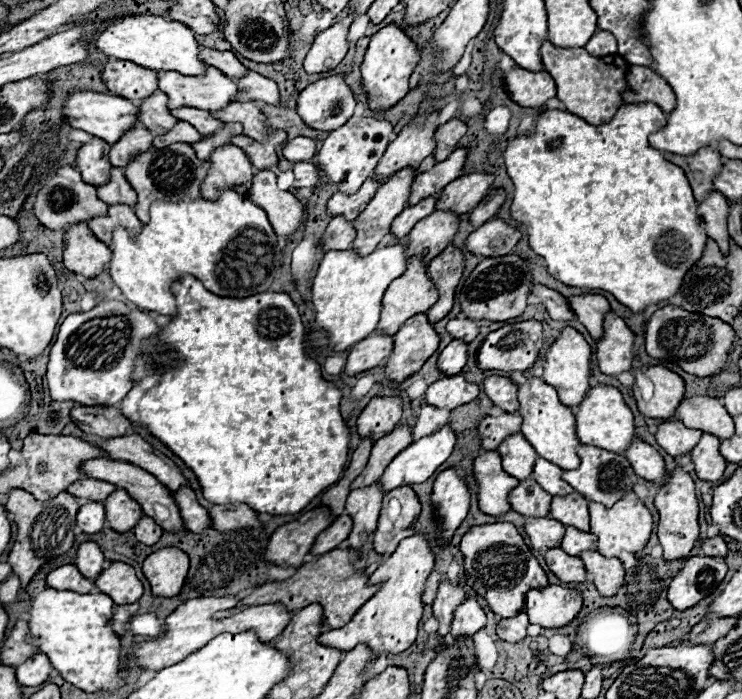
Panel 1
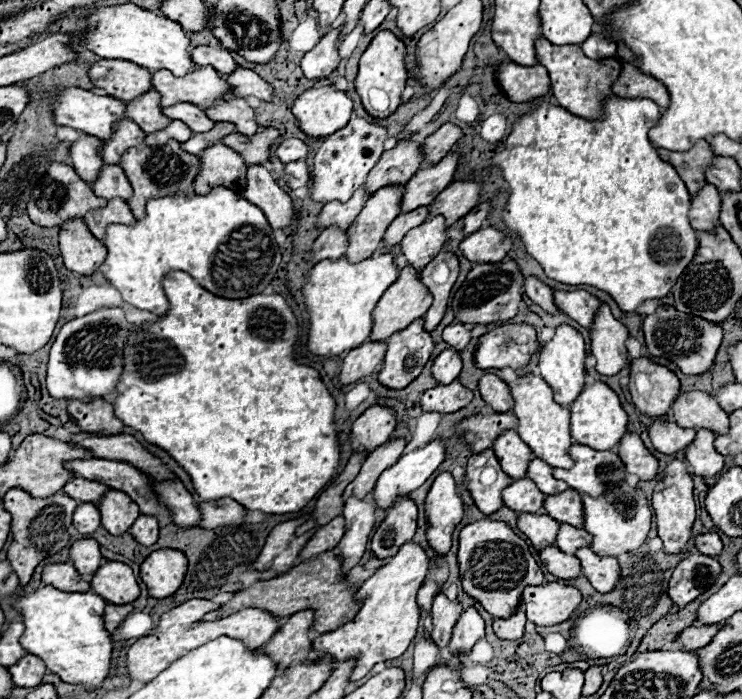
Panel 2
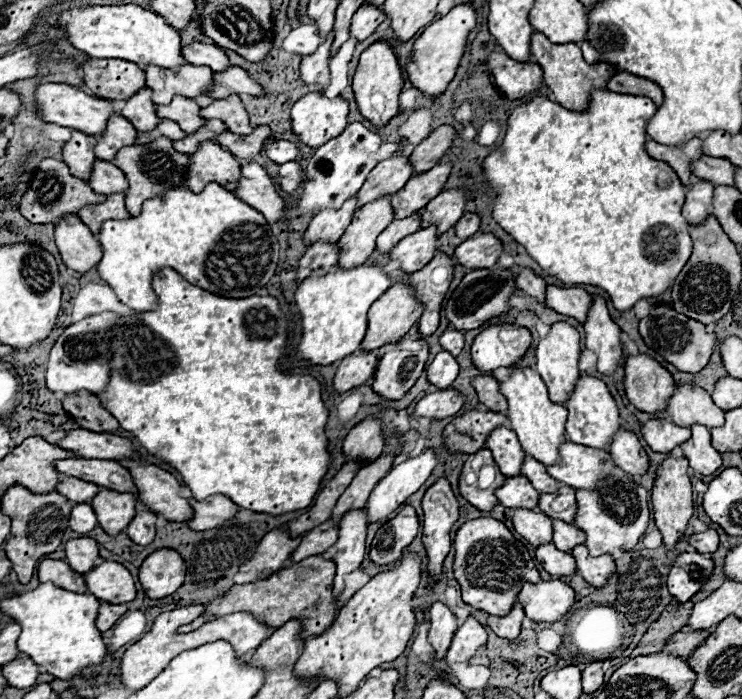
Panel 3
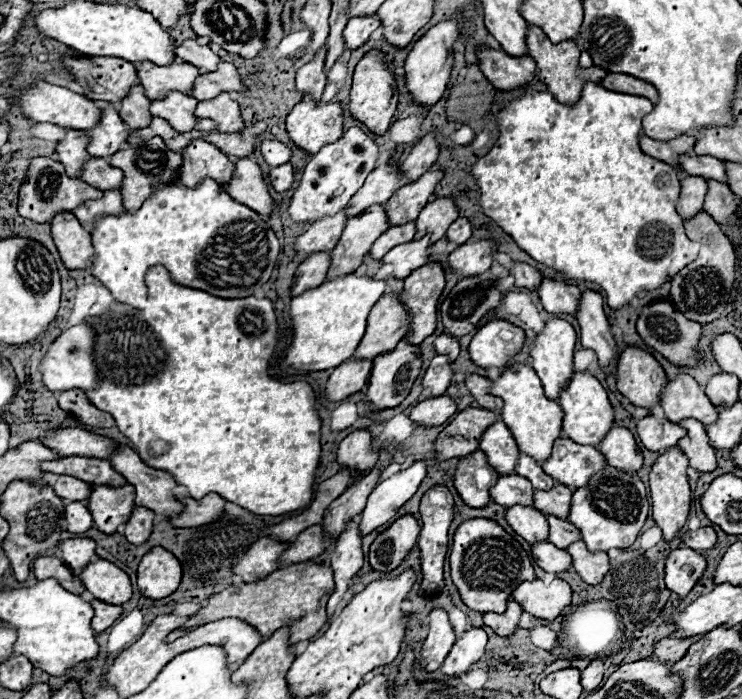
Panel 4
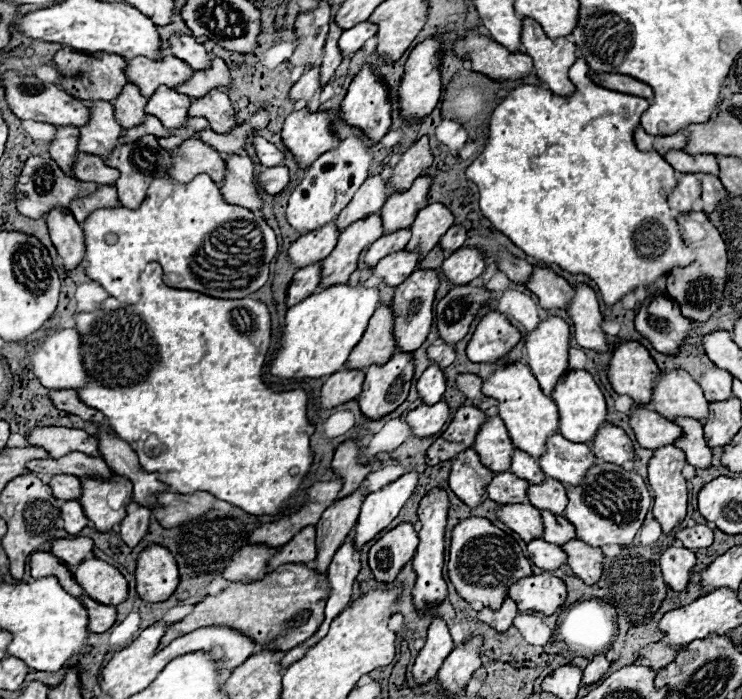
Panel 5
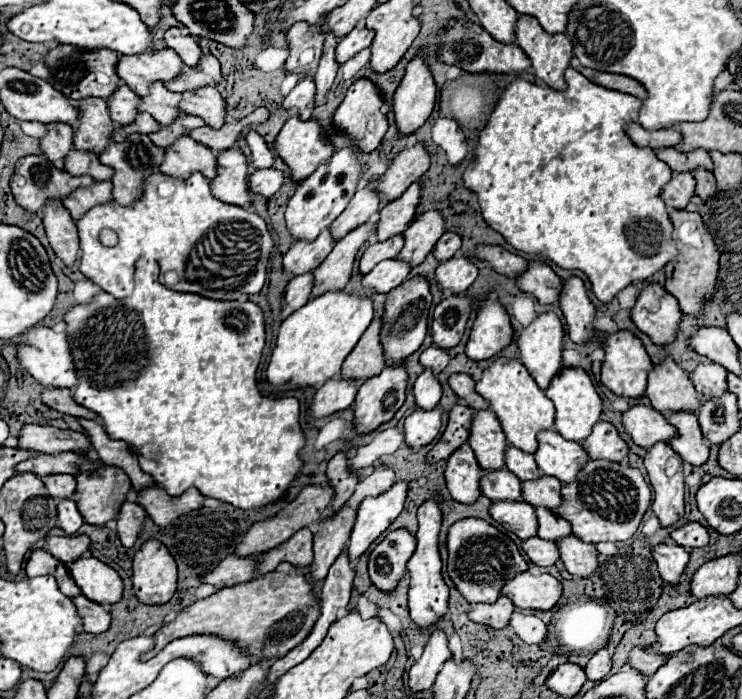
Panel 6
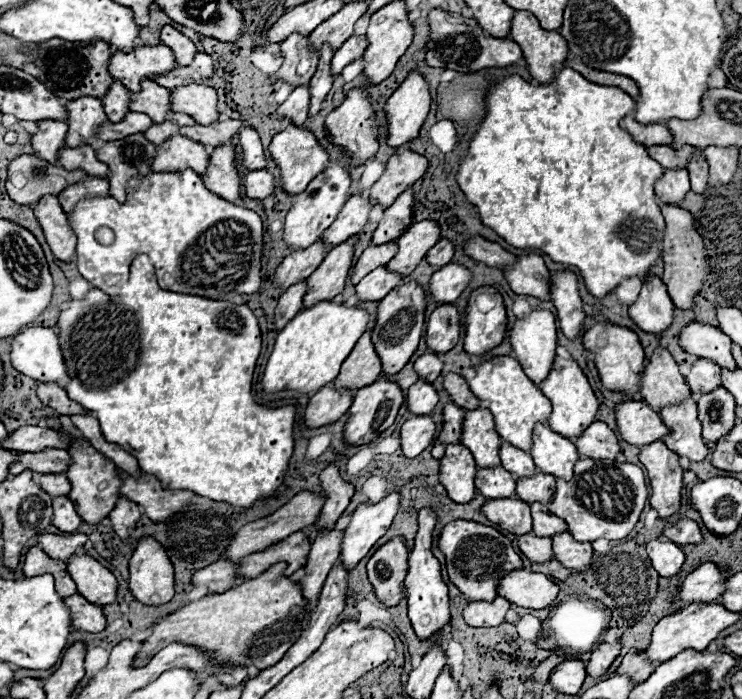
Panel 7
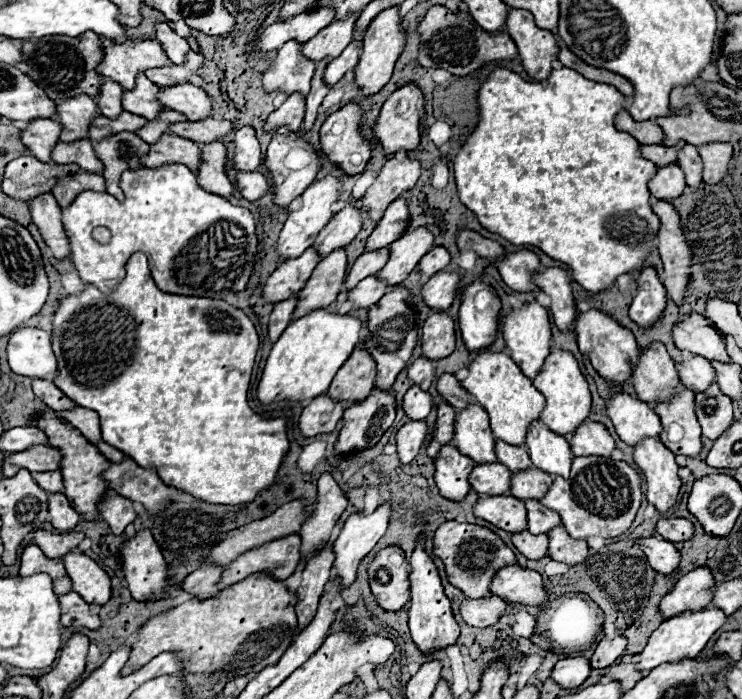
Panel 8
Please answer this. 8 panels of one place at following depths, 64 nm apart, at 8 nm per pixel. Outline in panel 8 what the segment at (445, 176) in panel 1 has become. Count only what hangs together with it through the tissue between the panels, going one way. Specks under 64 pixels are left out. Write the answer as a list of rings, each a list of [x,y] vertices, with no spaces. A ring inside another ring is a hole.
[[[400,196],[388,206],[388,210],[382,216],[382,220],[378,222],[378,226],[370,234],[370,238],[366,242],[366,250],[384,248],[384,246],[390,246],[394,240],[398,240],[408,228],[408,218],[410,218],[408,204]]]

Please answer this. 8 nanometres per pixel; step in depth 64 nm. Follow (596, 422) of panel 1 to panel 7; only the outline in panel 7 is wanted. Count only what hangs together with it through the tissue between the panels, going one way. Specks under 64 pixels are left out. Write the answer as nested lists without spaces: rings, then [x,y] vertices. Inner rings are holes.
[[[556,358],[554,368],[550,370],[548,378],[538,386],[544,392],[544,396],[552,402],[552,416],[548,420],[548,426],[554,432],[564,434],[564,438],[572,438],[572,440],[580,438],[584,434],[584,430],[594,422],[594,416],[600,406],[592,388],[590,388],[590,382],[584,376],[584,372],[580,370],[580,366],[574,360]]]

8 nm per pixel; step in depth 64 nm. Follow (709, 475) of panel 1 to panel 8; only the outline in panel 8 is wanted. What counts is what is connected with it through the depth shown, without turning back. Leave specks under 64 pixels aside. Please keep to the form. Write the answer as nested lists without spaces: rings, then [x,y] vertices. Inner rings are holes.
[[[692,390],[680,392],[670,402],[656,404],[656,414],[664,426],[660,440],[666,444],[666,448],[682,456],[698,456],[702,452],[700,424],[694,412]]]

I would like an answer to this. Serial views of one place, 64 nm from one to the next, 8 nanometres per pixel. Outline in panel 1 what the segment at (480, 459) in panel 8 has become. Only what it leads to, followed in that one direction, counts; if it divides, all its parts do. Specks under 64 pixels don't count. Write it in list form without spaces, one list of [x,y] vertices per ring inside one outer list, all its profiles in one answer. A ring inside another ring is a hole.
[[[522,434],[508,436],[500,444],[498,452],[502,456],[502,466],[510,476],[514,476],[518,480],[530,478],[532,464],[538,460],[538,454],[532,448],[532,444],[528,444],[528,440],[524,440]]]

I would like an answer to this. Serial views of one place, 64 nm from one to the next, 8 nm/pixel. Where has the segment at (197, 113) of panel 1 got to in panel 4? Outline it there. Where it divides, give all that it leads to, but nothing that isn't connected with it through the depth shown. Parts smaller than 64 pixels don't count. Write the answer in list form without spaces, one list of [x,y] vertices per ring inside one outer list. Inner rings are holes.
[[[170,92],[164,100],[154,100],[150,106],[152,116],[160,116],[168,120],[178,132],[192,132],[196,124],[196,110],[198,100],[180,92]]]

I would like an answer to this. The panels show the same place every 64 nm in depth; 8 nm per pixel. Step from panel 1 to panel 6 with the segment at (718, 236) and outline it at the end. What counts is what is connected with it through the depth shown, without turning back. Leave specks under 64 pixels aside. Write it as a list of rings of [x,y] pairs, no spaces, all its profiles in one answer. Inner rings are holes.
[[[674,172],[662,190],[662,198],[670,210],[684,210],[692,196],[696,196],[696,180],[690,172]]]

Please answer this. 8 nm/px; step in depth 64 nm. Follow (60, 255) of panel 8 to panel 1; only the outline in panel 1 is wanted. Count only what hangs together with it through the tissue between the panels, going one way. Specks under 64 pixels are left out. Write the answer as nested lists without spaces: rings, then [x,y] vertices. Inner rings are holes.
[[[76,224],[64,236],[64,264],[74,274],[94,278],[102,274],[112,258],[112,250],[100,244],[86,224]]]

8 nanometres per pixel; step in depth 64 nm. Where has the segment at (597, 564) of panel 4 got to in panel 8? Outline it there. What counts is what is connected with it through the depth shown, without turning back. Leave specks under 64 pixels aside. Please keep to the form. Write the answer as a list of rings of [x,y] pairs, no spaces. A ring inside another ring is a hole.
[[[564,526],[548,532],[548,538],[550,538],[548,554],[550,554],[552,560],[564,562],[568,566],[576,566],[576,564],[582,564],[588,558],[586,540],[572,540],[568,536],[568,532],[564,532]]]

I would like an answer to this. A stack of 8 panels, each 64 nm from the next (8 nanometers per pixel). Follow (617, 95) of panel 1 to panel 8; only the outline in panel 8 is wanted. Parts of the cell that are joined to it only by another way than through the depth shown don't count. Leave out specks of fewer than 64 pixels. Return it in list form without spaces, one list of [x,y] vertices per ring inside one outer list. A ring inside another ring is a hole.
[[[510,8],[506,32],[516,42],[526,72],[536,80],[546,80],[552,72],[552,62],[558,58],[558,42],[550,30],[540,30],[528,10]]]

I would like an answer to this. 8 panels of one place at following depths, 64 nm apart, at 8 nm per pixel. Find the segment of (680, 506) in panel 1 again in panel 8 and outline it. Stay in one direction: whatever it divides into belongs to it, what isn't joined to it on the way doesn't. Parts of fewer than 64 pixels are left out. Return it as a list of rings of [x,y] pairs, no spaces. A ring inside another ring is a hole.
[[[648,438],[634,446],[634,462],[644,476],[648,502],[660,514],[666,514],[676,504],[682,486],[674,454],[660,440]]]

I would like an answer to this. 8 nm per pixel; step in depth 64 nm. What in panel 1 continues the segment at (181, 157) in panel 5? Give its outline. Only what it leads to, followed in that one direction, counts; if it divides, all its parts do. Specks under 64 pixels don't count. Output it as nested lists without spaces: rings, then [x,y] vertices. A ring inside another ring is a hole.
[[[236,146],[216,148],[208,160],[212,166],[202,184],[202,196],[216,200],[218,192],[234,188],[240,194],[248,194],[254,178],[254,166],[244,152]]]

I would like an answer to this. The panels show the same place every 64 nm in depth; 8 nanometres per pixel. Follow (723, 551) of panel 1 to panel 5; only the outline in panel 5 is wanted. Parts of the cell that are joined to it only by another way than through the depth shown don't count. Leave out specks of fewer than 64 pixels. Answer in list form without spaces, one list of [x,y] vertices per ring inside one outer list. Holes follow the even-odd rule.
[[[694,526],[694,528],[684,528],[676,532],[676,540],[680,540],[686,548],[698,550],[698,548],[708,548],[714,542],[714,532],[708,526]]]

